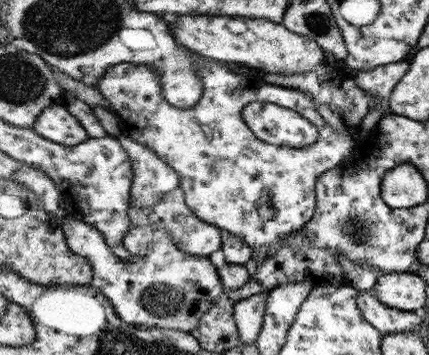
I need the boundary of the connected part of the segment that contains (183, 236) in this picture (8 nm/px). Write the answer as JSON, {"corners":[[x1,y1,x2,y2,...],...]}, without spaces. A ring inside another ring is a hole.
{"corners":[[183,187,176,188,171,192,165,193,164,198,156,206,140,208,139,206,130,207,130,216,135,225,147,226,149,223,163,225,171,231,173,239,179,243,181,249,189,251,191,254,199,255,202,259,209,259,214,252,223,249,226,232,221,227,203,221,190,208]]}

